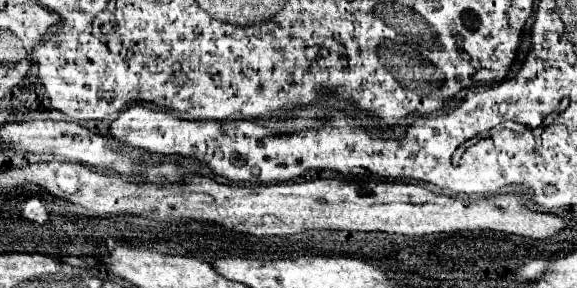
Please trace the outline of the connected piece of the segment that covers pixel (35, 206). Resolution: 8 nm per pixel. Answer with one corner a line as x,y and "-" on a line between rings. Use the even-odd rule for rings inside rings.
26,198
22,202
22,214
26,220
32,220
36,224
44,224
48,218
48,212
46,212
44,202
40,198

